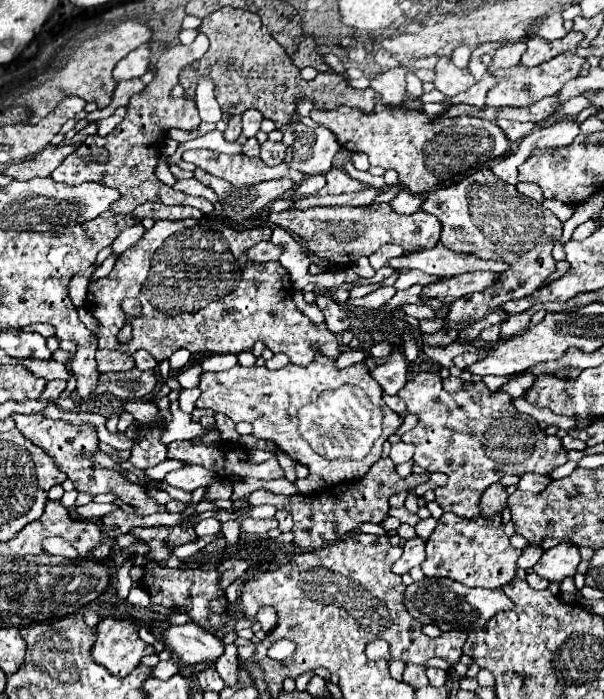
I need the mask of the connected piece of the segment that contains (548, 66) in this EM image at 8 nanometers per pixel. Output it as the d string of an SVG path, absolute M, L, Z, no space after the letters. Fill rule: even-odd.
M561 53L537 67L531 67L531 69L523 69L519 71L517 75L511 73L509 79L503 79L505 73L501 71L499 75L499 81L493 89L487 91L487 99L485 99L485 105L487 107L529 107L533 105L535 101L543 99L543 97L549 97L549 95L555 95L561 91L561 87L569 81L569 79L575 79L581 71L581 65L585 63L585 59L581 59L579 55L575 53Z

